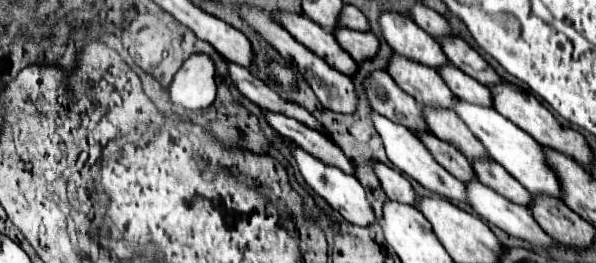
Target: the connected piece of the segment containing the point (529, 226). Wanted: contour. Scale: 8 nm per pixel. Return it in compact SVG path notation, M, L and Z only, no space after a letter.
M471 179L469 183L463 183L463 185L465 185L465 193L471 209L483 221L493 223L499 229L507 231L509 235L527 239L535 245L541 245L541 247L553 245L553 239L537 227L535 219L531 219L533 215L529 215L527 207L505 199L497 191L483 185L479 179Z

